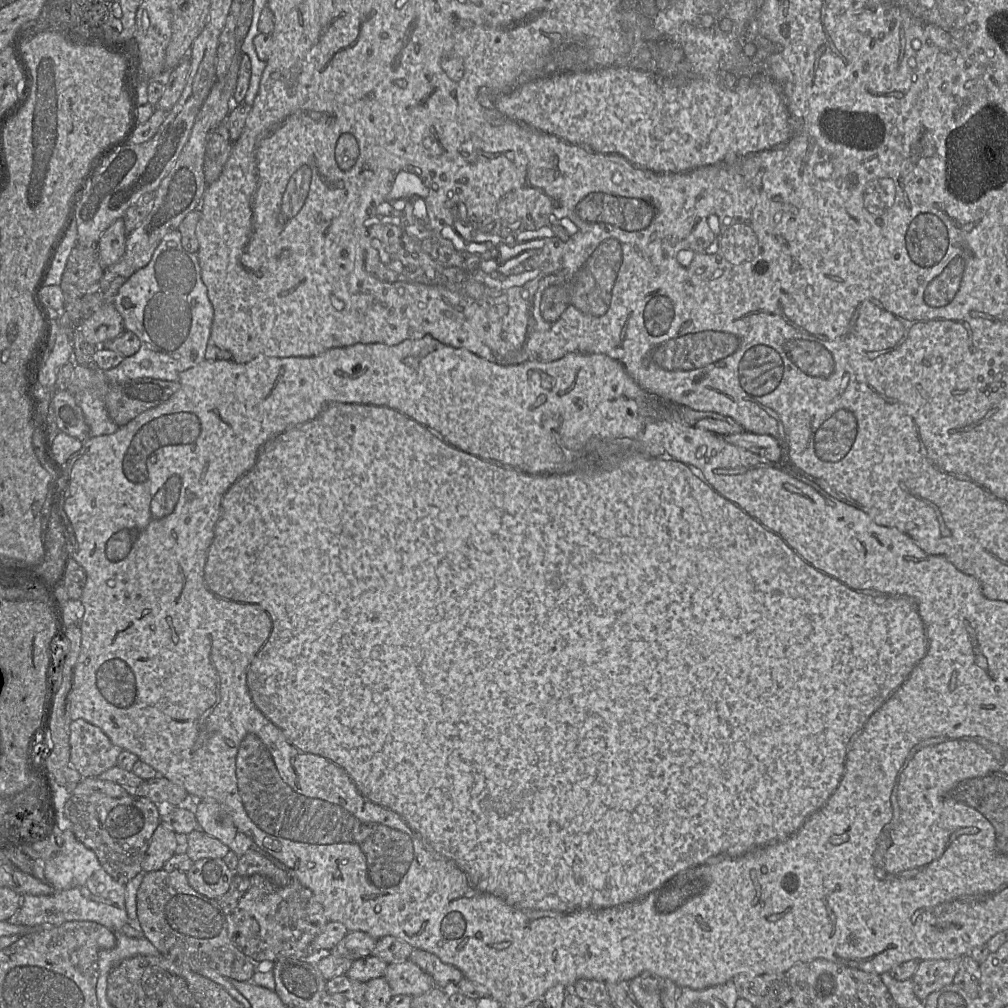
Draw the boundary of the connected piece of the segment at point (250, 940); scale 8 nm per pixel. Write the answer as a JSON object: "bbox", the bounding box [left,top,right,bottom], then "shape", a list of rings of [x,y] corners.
{"bbox":[218,874,328,970],"shape":[[[234,874],[229,890],[218,901],[226,918],[231,942],[254,962],[270,961],[266,963],[267,970],[272,970],[273,963],[283,957],[306,958],[310,953],[312,941],[328,923],[321,903],[313,892],[297,879],[291,879],[285,886],[277,886],[259,874],[251,876]]]}

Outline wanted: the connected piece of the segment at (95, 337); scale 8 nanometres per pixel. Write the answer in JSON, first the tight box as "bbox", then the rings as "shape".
{"bbox":[80,303,125,347],"shape":[[[107,303],[99,307],[80,324],[85,340],[96,347],[112,340],[125,331],[123,318],[114,306]]]}

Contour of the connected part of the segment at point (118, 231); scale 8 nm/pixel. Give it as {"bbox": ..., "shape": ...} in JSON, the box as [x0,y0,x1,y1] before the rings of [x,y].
{"bbox":[96,219,127,268],"shape":[[[123,219],[116,220],[103,232],[96,247],[100,261],[105,268],[112,266],[122,258],[125,252],[126,238],[127,232]]]}

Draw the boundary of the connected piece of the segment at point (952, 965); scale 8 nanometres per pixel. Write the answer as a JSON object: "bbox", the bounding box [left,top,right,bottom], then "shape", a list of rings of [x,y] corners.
{"bbox":[912,957,962,1003],"shape":[[[962,957],[921,960],[912,977],[916,997],[924,1003],[932,992],[952,984],[961,961]]]}

